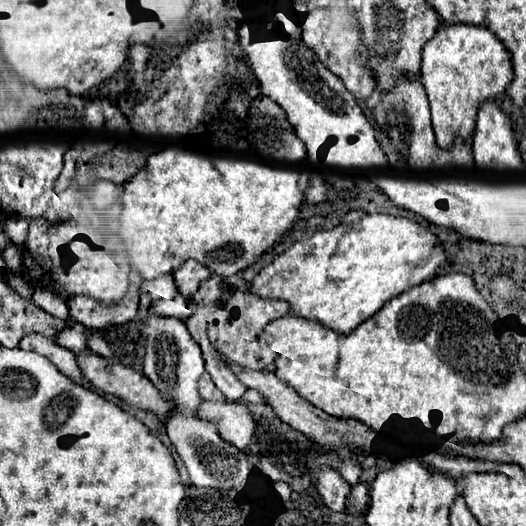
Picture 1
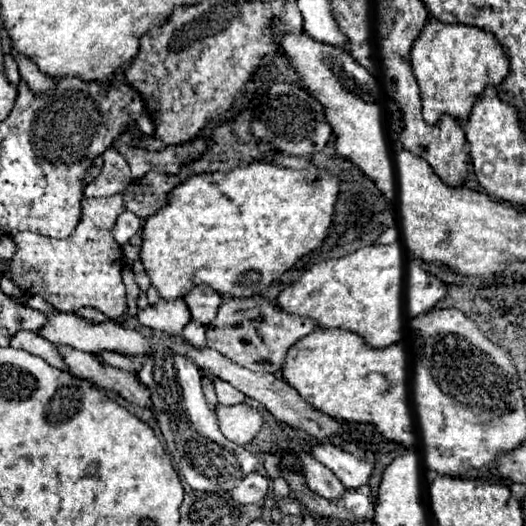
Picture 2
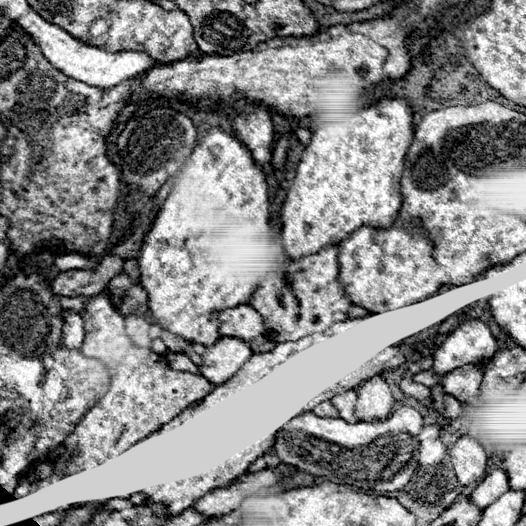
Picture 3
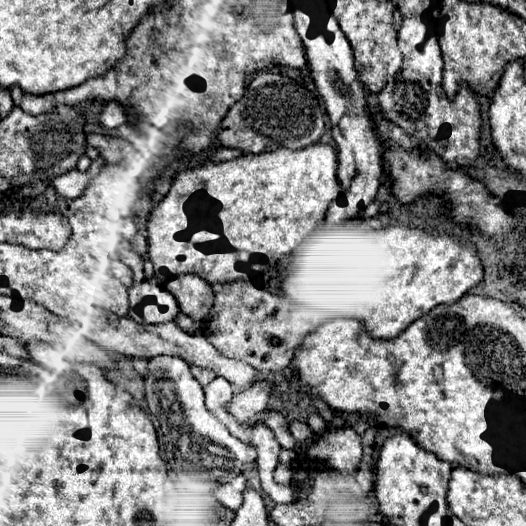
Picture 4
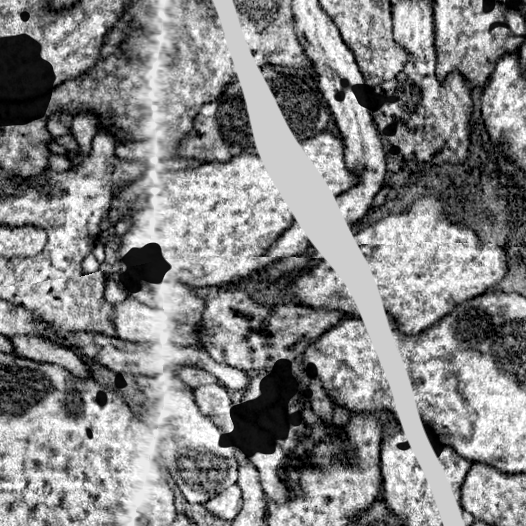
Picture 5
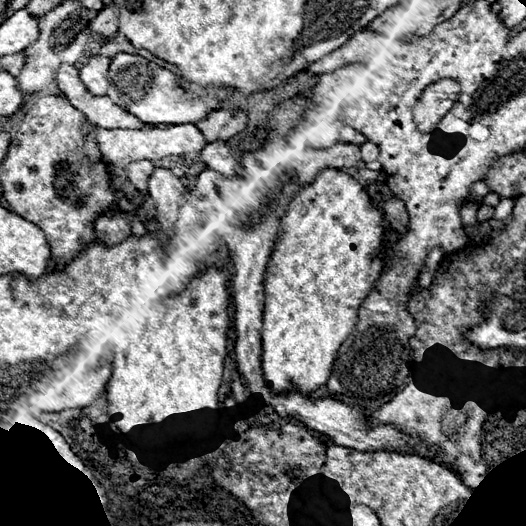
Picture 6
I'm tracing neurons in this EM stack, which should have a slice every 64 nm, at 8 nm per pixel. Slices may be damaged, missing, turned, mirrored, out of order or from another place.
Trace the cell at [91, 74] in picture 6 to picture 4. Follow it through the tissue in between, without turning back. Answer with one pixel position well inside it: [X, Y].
[232, 494]

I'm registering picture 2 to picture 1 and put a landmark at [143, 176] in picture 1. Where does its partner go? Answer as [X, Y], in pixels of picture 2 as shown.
[160, 210]

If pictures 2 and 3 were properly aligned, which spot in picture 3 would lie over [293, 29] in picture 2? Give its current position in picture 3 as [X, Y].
[90, 95]

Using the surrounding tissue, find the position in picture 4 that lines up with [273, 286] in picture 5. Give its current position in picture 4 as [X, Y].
[279, 279]

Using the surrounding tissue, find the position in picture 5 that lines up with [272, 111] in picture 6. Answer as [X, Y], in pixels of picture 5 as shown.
[130, 366]

